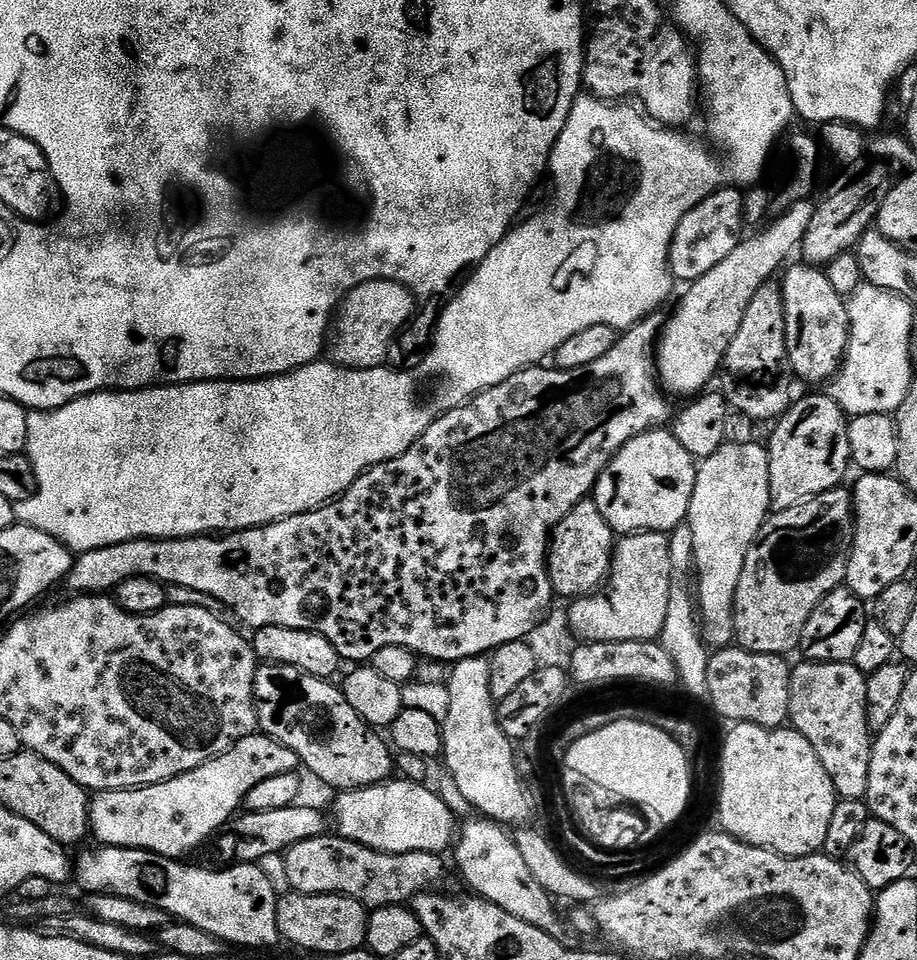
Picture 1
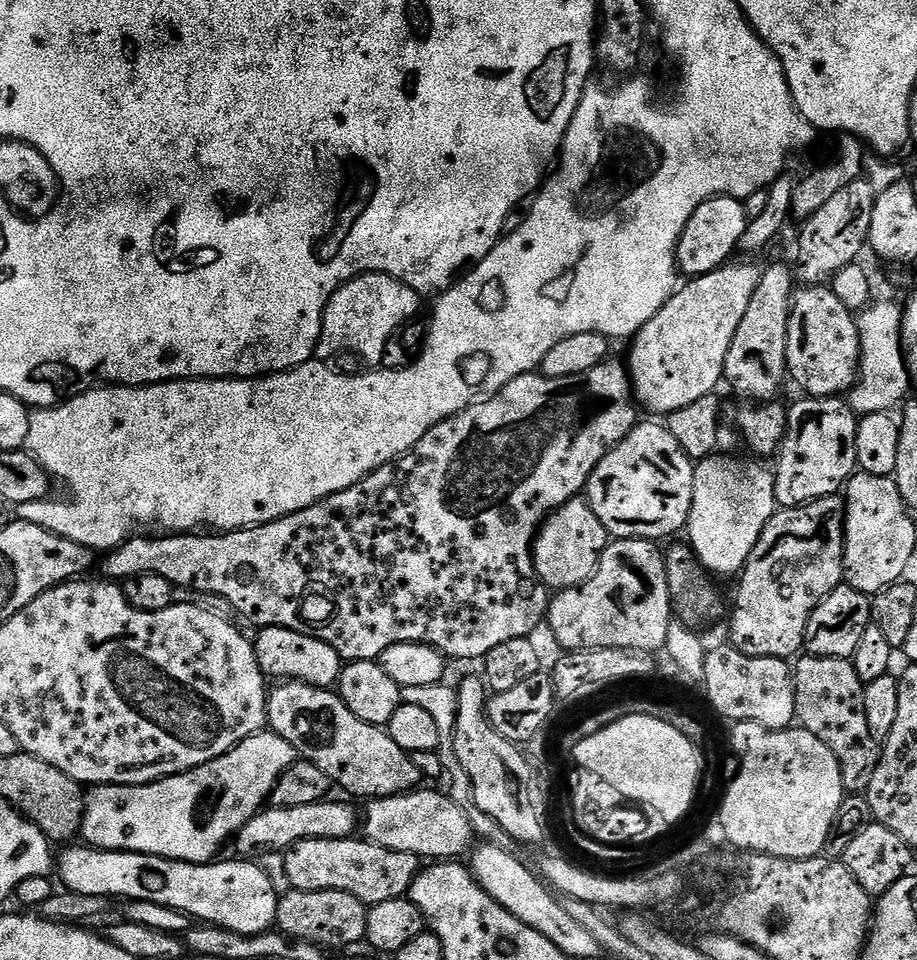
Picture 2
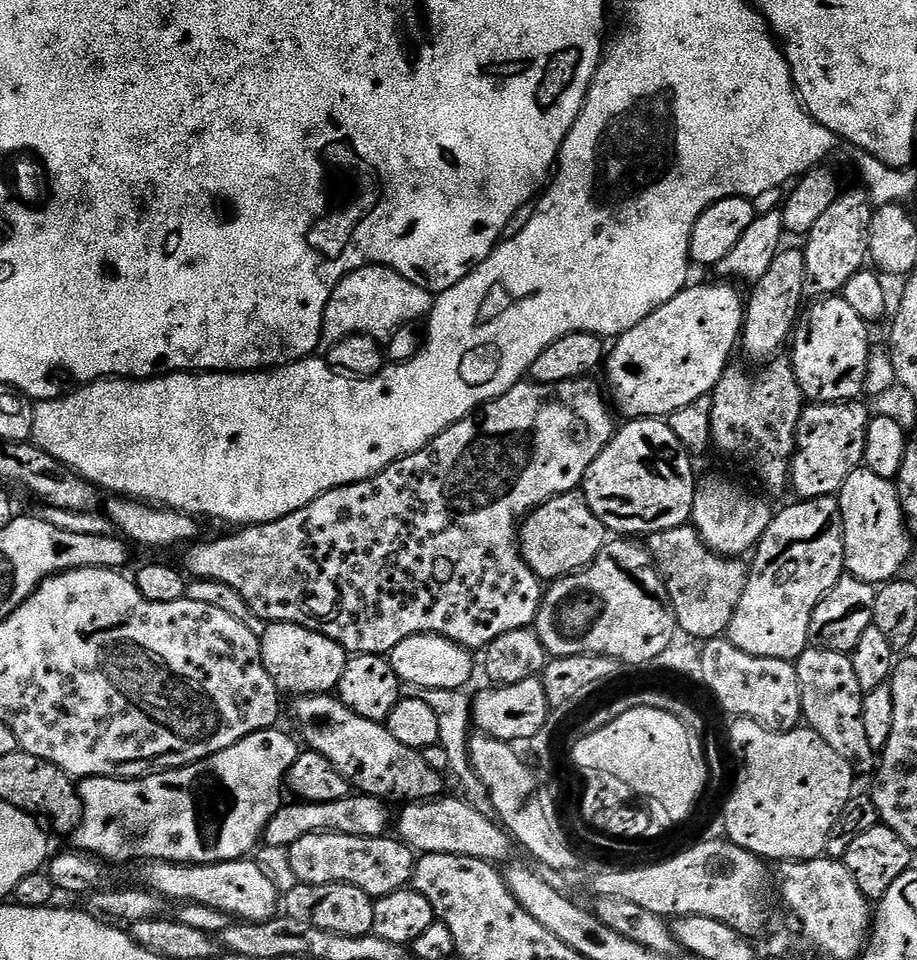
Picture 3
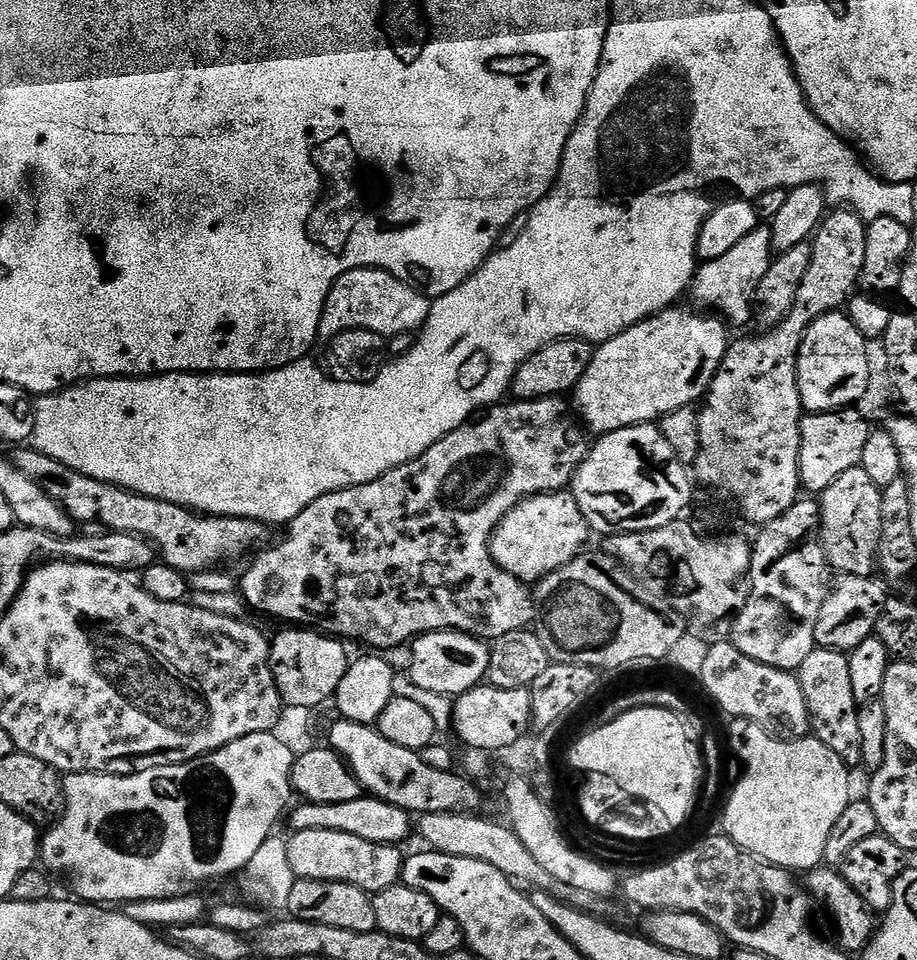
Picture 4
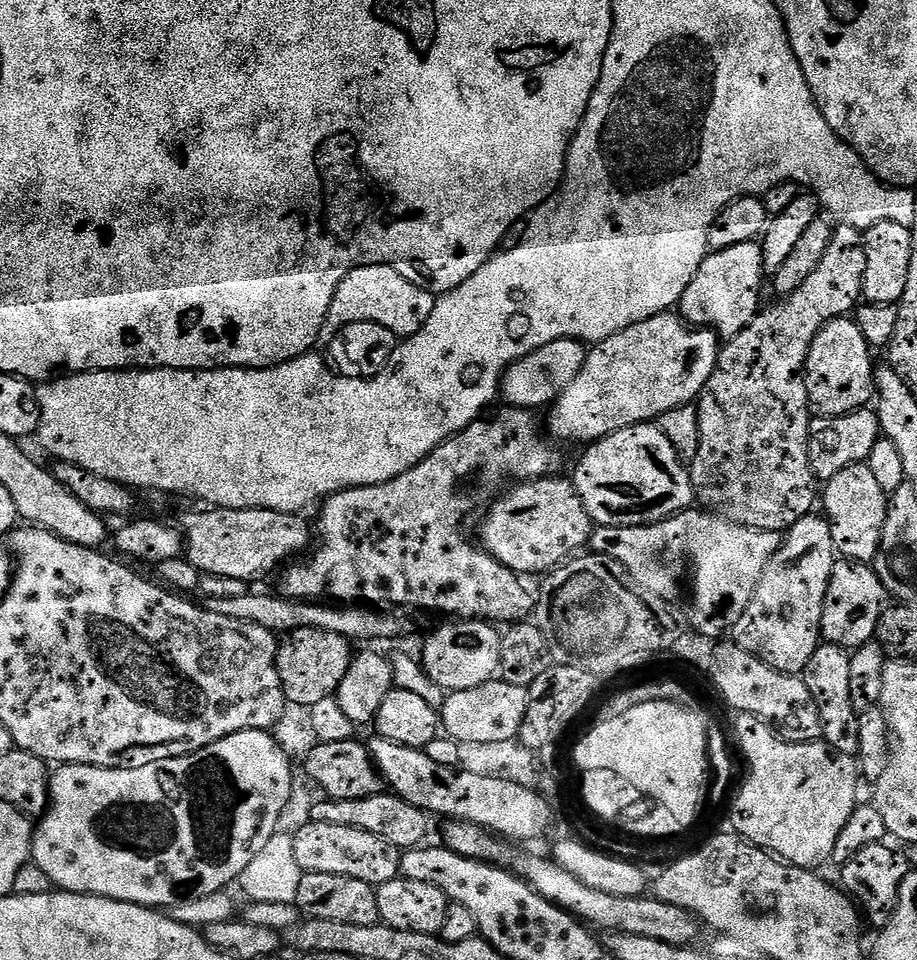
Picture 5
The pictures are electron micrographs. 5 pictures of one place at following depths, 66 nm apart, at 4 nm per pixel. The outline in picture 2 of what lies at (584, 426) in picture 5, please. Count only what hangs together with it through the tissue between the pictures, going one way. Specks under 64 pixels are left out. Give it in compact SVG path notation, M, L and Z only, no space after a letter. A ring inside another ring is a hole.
M738 261L730 262L705 276L689 279L688 285L673 292L662 310L658 310L658 314L654 314L654 318L650 318L650 322L646 322L646 326L636 333L631 341L633 344L628 352L626 367L634 395L643 407L645 404L650 411L661 414L682 410L682 406L690 406L690 402L698 402L698 398L713 395L716 387L722 384L726 354L762 274L760 266Z

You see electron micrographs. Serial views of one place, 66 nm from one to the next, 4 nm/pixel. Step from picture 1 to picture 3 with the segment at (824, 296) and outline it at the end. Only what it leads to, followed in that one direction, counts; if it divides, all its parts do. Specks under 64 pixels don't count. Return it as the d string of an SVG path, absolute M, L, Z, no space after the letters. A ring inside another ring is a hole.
M840 294L817 299L803 309L790 337L790 359L805 401L842 404L846 400L860 400L865 395L868 366L874 352L868 341L868 330L870 324L860 318Z

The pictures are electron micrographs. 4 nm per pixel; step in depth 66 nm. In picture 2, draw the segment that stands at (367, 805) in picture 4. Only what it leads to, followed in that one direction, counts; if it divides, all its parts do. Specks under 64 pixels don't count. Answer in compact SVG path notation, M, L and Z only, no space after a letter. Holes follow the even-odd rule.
M325 798L306 806L265 807L236 833L234 837L235 855L240 858L259 858L271 852L285 853L298 842L310 838L355 837L358 832L358 825L362 820L361 813L359 816L352 804L343 804L340 800L332 799Z

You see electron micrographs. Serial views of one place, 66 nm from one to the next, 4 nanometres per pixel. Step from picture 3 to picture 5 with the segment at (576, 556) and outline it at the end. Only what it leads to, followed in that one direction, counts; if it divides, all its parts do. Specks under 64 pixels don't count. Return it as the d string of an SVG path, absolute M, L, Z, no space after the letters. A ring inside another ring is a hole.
M556 479L517 483L497 496L483 513L479 543L511 572L548 572L555 564L563 565L569 557L579 553L579 548L583 549L592 536L594 525L582 498L576 493L575 483L571 479Z

